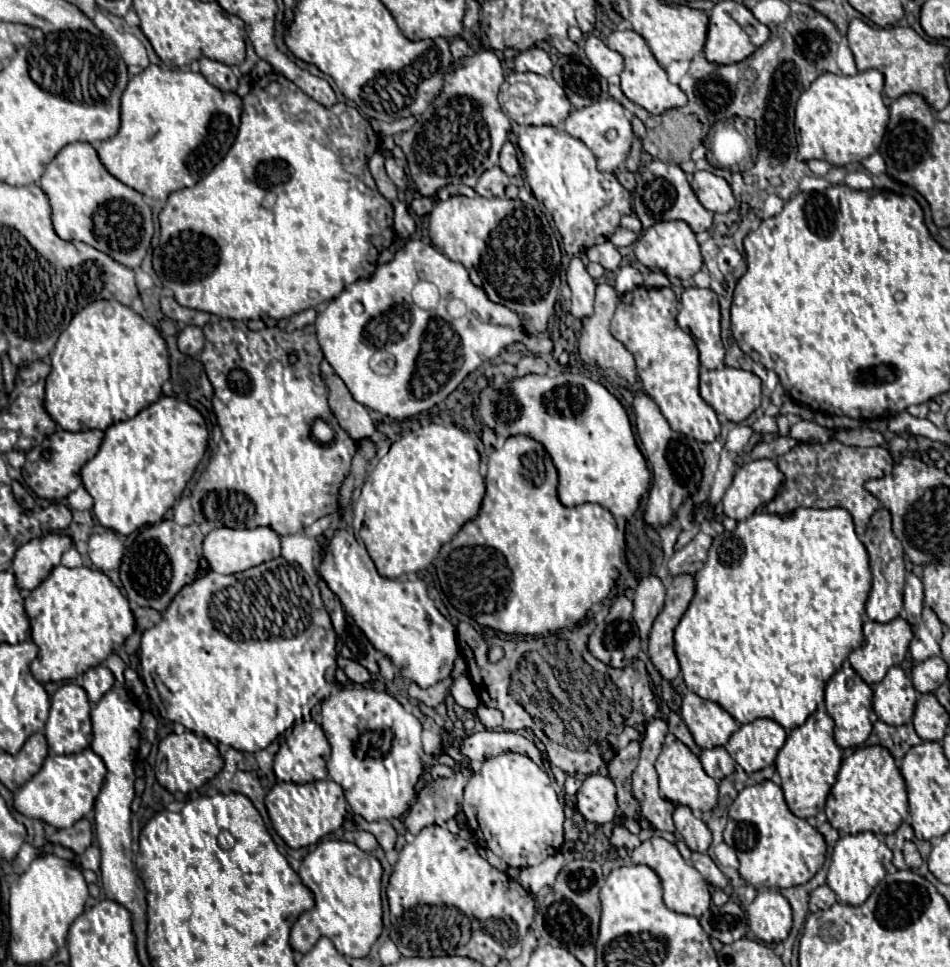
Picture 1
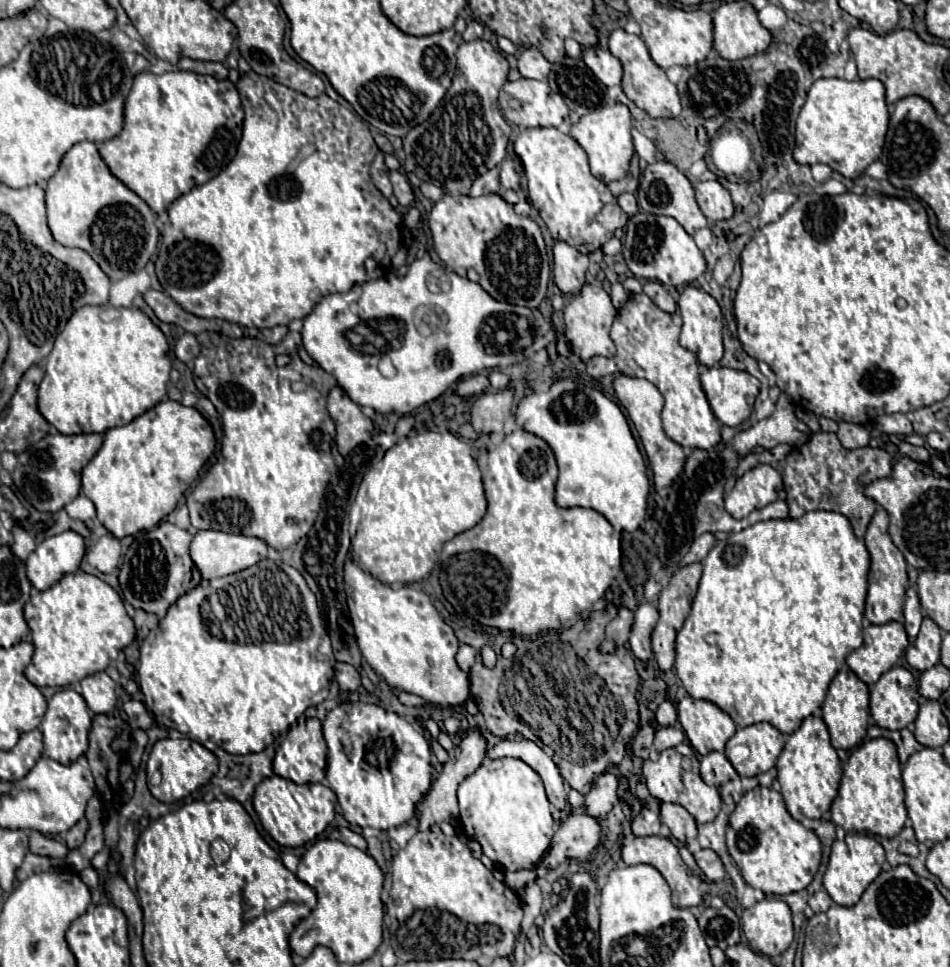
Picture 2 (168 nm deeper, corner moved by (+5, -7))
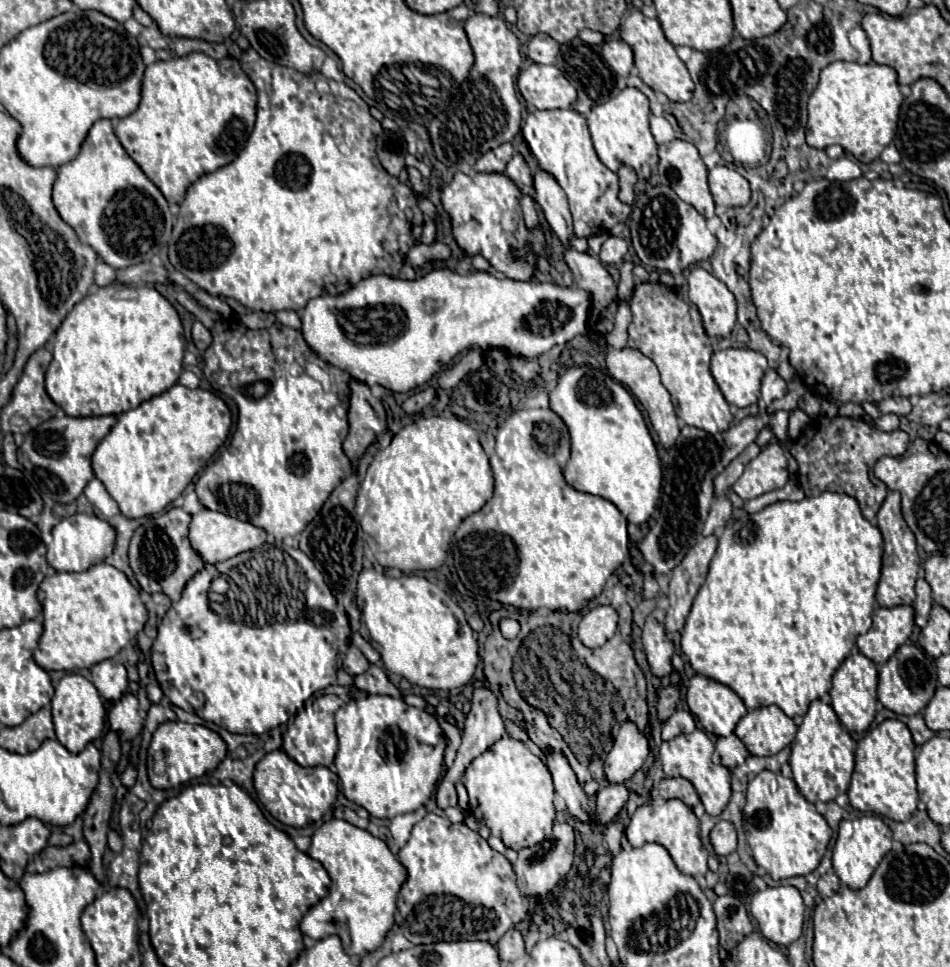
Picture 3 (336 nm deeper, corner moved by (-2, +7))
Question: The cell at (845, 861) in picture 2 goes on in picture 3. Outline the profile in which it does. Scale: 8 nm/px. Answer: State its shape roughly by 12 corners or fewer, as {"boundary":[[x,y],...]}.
{"boundary":[[878,816],[842,820],[832,866],[864,888],[890,850]]}

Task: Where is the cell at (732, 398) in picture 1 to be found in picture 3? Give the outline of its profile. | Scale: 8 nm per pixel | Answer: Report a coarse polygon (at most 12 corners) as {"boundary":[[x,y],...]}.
{"boundary":[[750,348],[712,354],[710,370],[726,402],[760,398],[768,362]]}

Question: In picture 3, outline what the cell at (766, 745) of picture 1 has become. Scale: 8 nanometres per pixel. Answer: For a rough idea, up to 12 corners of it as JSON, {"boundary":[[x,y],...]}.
{"boundary":[[778,706],[740,718],[734,732],[751,755],[790,746],[796,724]]}

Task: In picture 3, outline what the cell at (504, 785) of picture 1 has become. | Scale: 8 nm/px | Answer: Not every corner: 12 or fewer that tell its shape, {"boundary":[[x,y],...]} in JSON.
{"boundary":[[498,740],[466,768],[470,812],[508,848],[556,818],[546,764]]}

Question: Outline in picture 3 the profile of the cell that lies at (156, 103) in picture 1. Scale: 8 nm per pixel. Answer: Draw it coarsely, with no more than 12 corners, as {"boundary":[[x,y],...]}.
{"boundary":[[236,58],[146,66],[114,132],[180,204],[256,120]]}

